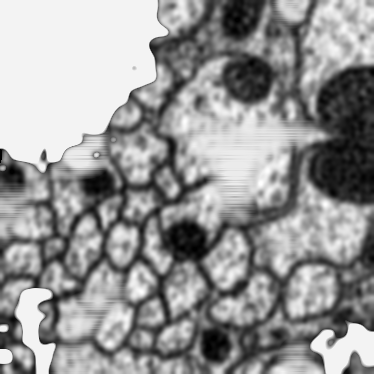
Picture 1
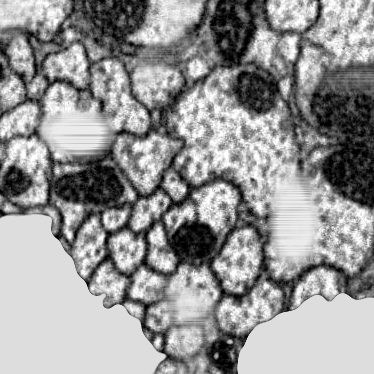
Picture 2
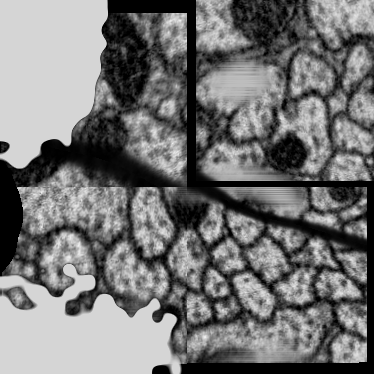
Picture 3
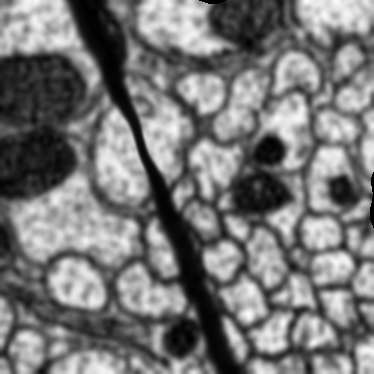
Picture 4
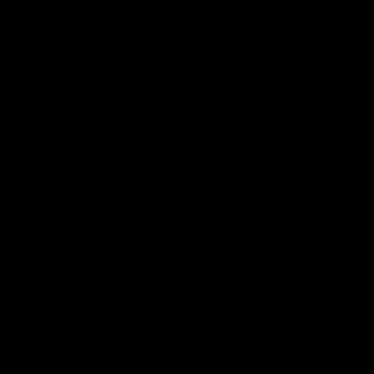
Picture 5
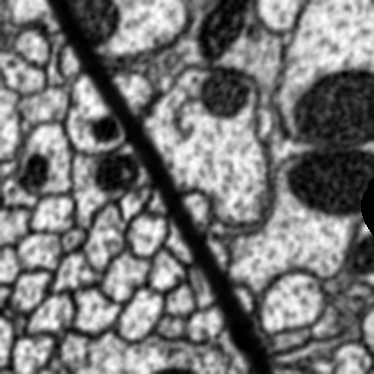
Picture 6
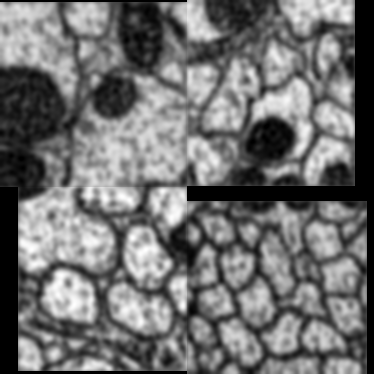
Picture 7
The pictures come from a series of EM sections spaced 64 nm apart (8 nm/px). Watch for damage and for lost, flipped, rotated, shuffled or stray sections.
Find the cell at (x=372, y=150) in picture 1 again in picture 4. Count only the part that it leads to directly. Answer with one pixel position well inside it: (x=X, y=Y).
(x=45, y=180)

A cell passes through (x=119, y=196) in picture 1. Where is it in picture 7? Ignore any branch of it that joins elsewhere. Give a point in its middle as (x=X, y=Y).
(x=250, y=234)

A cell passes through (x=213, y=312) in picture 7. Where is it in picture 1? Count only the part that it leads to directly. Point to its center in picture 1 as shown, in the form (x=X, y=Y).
(x=141, y=283)

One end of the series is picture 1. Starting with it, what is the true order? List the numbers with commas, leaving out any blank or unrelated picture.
1, 6, 4, 3, 2, 7

